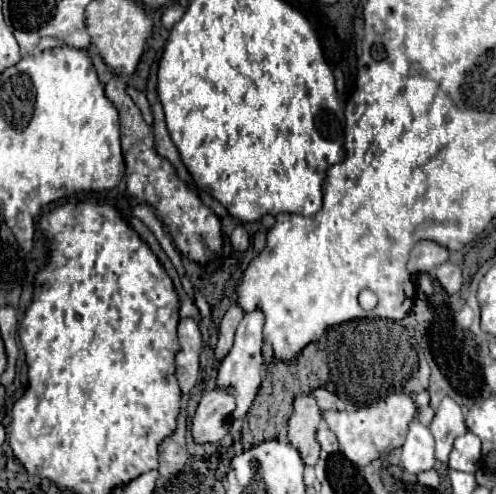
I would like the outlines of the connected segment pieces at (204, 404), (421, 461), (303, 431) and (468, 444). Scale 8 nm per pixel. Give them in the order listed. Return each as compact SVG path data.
M218 387L206 391L192 421L194 441L214 443L226 437L230 433L230 419L234 409L236 399L232 387Z
M418 421L410 423L408 437L402 447L400 463L412 475L418 475L422 471L430 471L436 463L432 433L428 431L428 427L420 425Z
M312 393L294 399L294 413L288 421L288 439L300 451L306 465L314 465L320 455L320 443L316 441L320 421L320 409Z
M472 433L458 437L450 451L448 465L454 471L476 471L480 465L480 439Z

